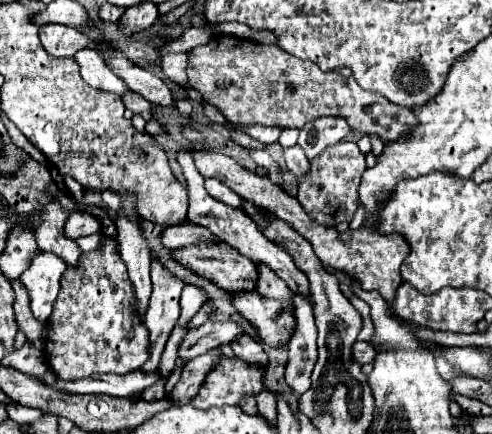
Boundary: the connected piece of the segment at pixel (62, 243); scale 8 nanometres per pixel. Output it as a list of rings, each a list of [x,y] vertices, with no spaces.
[[[58,200],[44,204],[38,212],[34,212],[34,236],[42,252],[54,252],[66,260],[66,266],[78,266],[82,250],[74,240],[64,236],[66,218],[68,212],[60,206]]]

